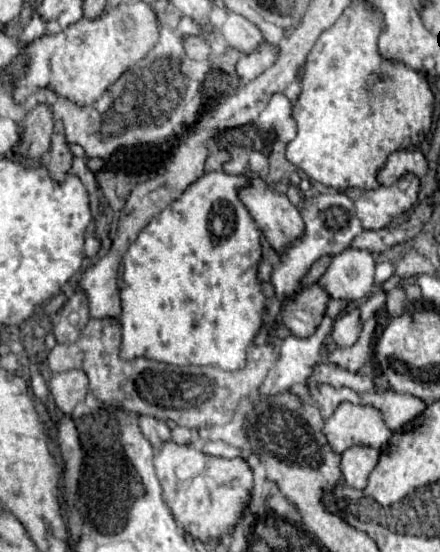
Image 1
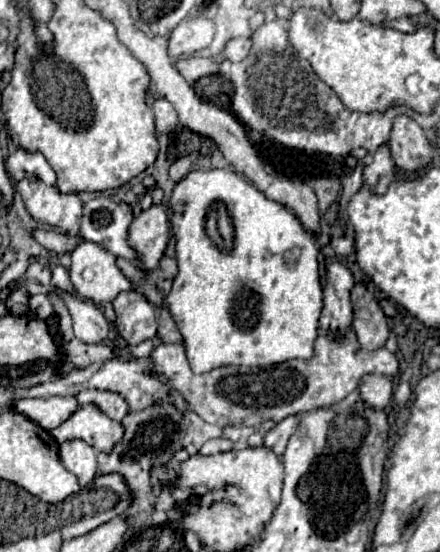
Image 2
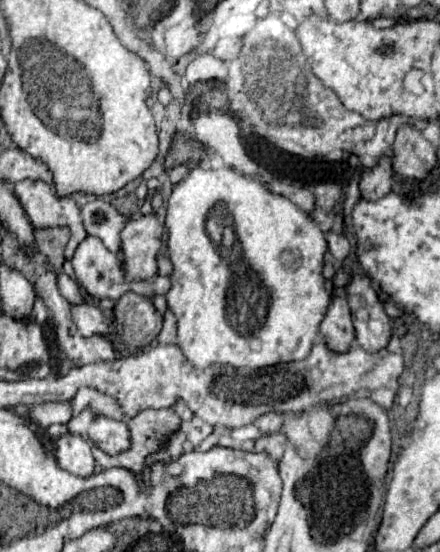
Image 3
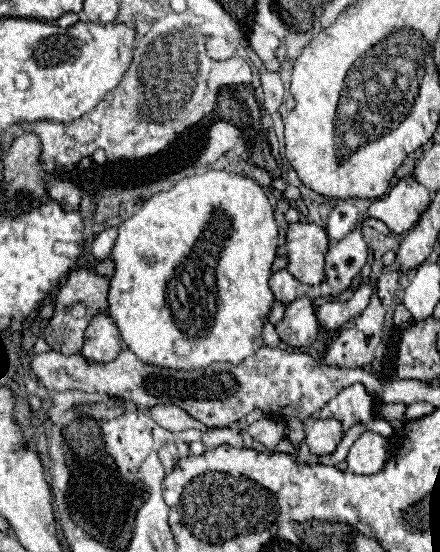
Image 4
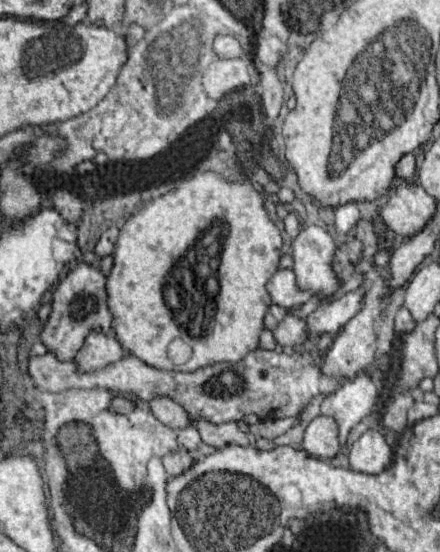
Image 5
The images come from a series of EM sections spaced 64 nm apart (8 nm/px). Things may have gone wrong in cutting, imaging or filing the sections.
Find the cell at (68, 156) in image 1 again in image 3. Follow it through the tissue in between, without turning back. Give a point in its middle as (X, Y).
(376, 183)

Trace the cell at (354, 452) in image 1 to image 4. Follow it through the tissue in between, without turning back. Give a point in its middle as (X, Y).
(367, 455)

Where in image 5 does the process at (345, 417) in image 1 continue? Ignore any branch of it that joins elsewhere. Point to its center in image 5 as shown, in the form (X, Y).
(321, 439)

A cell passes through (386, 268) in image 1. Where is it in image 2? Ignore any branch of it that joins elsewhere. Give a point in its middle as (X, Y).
(59, 276)

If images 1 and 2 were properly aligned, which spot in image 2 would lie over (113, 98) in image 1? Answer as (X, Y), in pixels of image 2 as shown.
(326, 98)

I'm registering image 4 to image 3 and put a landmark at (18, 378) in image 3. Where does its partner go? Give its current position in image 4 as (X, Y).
(421, 378)

